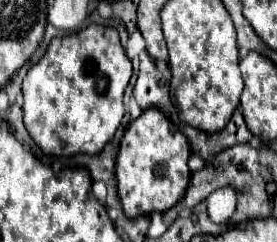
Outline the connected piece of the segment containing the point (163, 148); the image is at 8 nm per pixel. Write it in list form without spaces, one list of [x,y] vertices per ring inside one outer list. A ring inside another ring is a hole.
[[[155,107],[145,109],[125,131],[121,143],[119,143],[119,153],[117,153],[117,161],[115,161],[115,181],[117,181],[117,193],[119,193],[119,201],[121,207],[125,211],[127,217],[139,217],[139,215],[151,215],[155,211],[163,213],[167,209],[171,209],[175,203],[181,201],[181,197],[185,195],[185,189],[189,185],[191,179],[191,171],[187,167],[191,149],[189,143],[185,139],[185,135]]]

